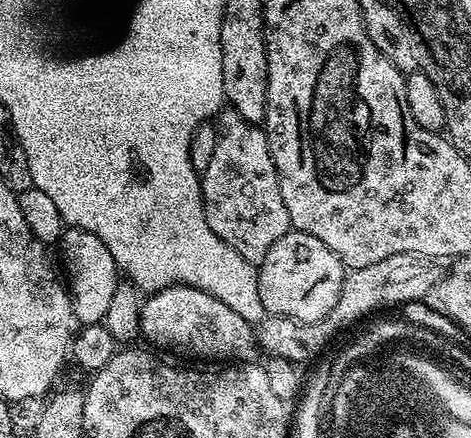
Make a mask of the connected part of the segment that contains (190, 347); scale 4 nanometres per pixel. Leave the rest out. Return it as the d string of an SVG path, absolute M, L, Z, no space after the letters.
M172 284L170 288L150 293L142 301L140 330L142 339L156 344L151 345L156 349L172 348L173 351L184 352L187 356L200 356L203 359L200 361L203 362L251 362L256 359L257 341L252 321L246 320L242 312L229 310L229 306L213 298L213 294L205 294L205 290L190 288L187 284Z

